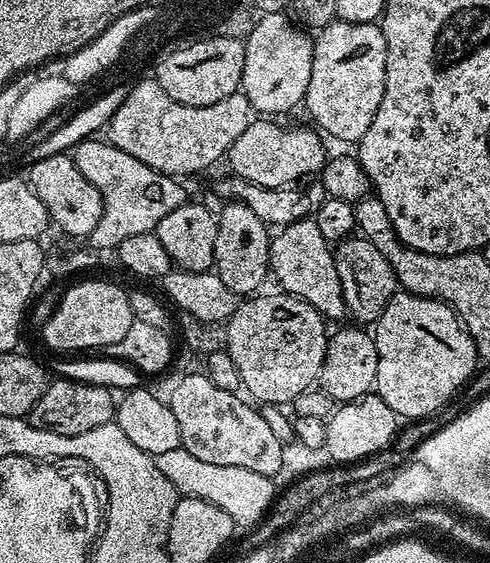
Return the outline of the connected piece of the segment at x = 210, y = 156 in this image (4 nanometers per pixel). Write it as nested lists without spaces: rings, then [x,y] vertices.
[[[147,82],[137,90],[130,90],[123,104],[112,114],[108,123],[108,143],[124,150],[124,154],[132,154],[132,158],[140,158],[144,166],[152,166],[152,170],[156,170],[161,176],[183,178],[182,176],[194,176],[197,172],[212,167],[217,160],[221,161],[232,142],[236,142],[236,138],[244,134],[251,119],[250,103],[240,90],[220,102],[212,102],[212,106],[184,106],[168,98],[160,85]]]

